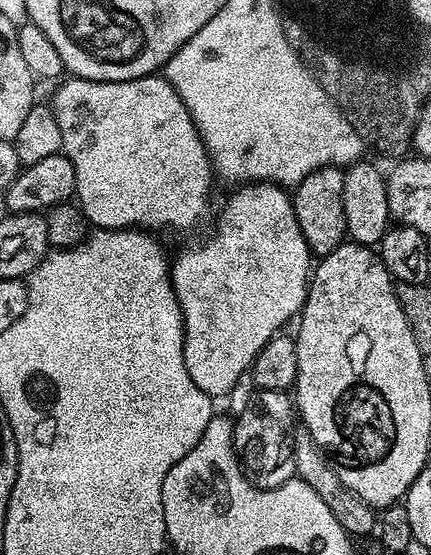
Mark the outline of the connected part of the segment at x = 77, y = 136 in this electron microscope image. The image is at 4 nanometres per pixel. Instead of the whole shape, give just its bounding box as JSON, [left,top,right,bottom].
[53,73,213,232]

